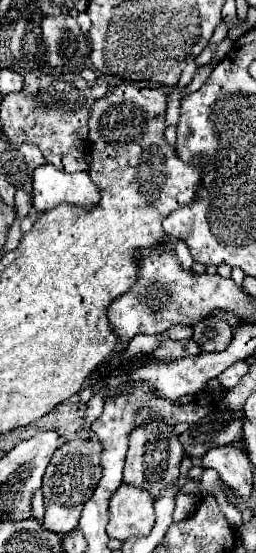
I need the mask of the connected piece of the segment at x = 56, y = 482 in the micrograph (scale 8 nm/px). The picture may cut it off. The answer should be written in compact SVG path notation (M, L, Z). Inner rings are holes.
M97 439L69 441L55 451L51 463L43 475L43 497L45 497L45 519L43 527L53 533L69 533L77 527L83 505L93 495L101 479L101 443Z

